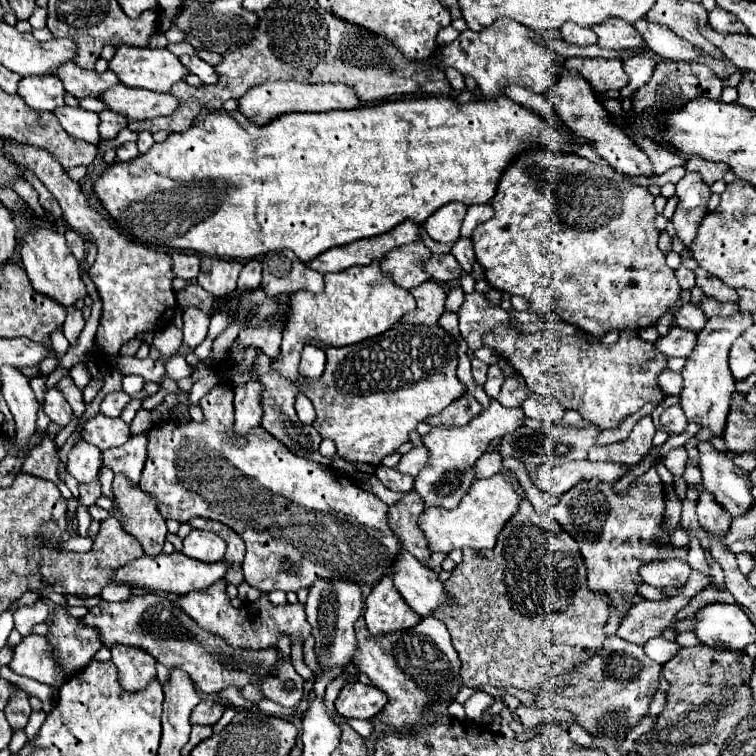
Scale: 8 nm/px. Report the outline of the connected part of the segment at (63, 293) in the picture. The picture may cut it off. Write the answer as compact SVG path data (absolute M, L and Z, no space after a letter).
M36 226L28 232L28 236L22 242L22 266L30 278L30 284L36 292L42 296L48 296L56 300L60 306L68 308L70 304L82 300L88 296L86 284L80 278L80 264L72 256L70 248L66 246L66 240L62 234L58 234L52 228Z

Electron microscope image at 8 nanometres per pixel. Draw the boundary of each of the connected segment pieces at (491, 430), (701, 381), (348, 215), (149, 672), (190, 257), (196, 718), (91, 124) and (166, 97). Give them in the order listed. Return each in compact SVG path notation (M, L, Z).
M492 398L492 404L488 408L482 408L482 412L462 428L432 428L422 438L424 446L430 450L430 460L414 478L414 490L422 496L424 504L456 508L472 484L472 474L470 474L472 464L488 450L488 446L496 438L514 432L524 424L524 420L526 416L522 408L504 408L496 398Z
M736 314L730 318L714 316L708 320L704 330L698 334L698 344L688 356L686 366L682 370L684 388L680 392L680 406L688 418L688 422L696 422L700 428L708 428L714 436L722 436L726 428L726 416L730 408L732 394L736 392L734 376L728 368L728 348L732 348L734 340L752 324L750 314Z
M432 96L432 98L408 98L408 100L396 100L396 102L384 102L380 106L360 106L354 110L338 110L338 112L326 112L326 114L284 114L276 120L270 120L264 126L252 124L238 110L228 112L224 109L214 112L202 112L190 130L170 134L162 144L154 144L146 154L128 160L128 162L114 162L108 166L96 180L94 180L94 194L100 200L100 204L106 208L106 212L114 218L114 222L128 232L128 236L144 246L166 246L176 250L192 250L206 256L216 258L238 258L238 260L250 260L258 258L272 250L292 250L304 264L320 256L322 252L342 246L354 240L370 238L384 234L404 222L406 218L412 218L416 224L422 224L428 216L432 216L440 206L448 202L462 202L466 206L470 204L488 204L490 198L496 192L500 174L516 156L528 146L540 144L550 152L576 152L582 144L576 136L566 136L558 132L554 126L544 122L534 112L522 108L520 104L512 102L506 96L500 96L496 100L478 100L468 104L458 104L444 96Z
M116 644L112 648L112 662L118 666L120 684L130 692L144 688L156 676L156 660L142 648Z
M172 252L172 264L174 264L174 274L178 278L186 280L196 280L200 272L200 258L196 254L174 254Z
M202 700L196 708L194 708L194 712L192 712L192 716L190 716L190 722L192 724L216 724L220 718L222 718L222 714L224 714L224 704L220 704L220 702L214 702L214 700Z
M64 106L64 108L54 110L54 114L70 136L84 140L84 142L92 142L92 144L100 142L100 132L98 132L100 120L96 112L86 112L82 108Z
M118 84L104 92L102 100L106 106L118 114L128 116L128 120L144 120L168 116L178 110L178 100L170 92L148 92L146 88L128 88Z

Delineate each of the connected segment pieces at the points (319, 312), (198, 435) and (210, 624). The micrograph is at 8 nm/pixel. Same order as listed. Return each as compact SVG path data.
M372 262L372 266L352 266L342 272L326 274L322 294L300 290L296 292L296 296L290 296L290 312L282 338L282 352L278 358L274 358L274 366L280 374L296 382L300 352L308 342L320 348L356 344L360 340L386 332L394 326L396 320L400 320L406 312L412 312L414 308L416 304L412 294L392 284L382 274L378 262Z
M216 386L200 400L206 422L162 422L150 428L148 458L140 486L156 496L162 516L178 522L202 516L230 526L246 542L246 558L242 564L244 580L266 594L274 590L298 592L300 588L310 588L318 578L348 580L364 586L386 576L402 552L400 540L388 528L388 504L334 468L324 468L322 464L296 456L260 426L246 434L248 446L228 444L224 434L234 434L232 398L234 392L230 386Z
M220 580L206 590L196 590L180 596L182 610L200 624L206 632L214 632L220 636L226 644L232 648L276 648L280 636L288 636L292 642L294 640L306 640L310 638L310 624L304 616L304 604L284 604L276 606L268 600L266 594L262 594L256 602L242 604L242 606L232 606L228 594L226 594L226 580Z

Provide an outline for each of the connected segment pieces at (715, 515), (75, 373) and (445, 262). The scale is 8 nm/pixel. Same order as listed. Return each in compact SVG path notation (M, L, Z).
M708 490L700 494L696 512L702 530L712 538L722 538L730 530L730 518L724 514L720 504L716 504L716 498Z
M84 362L76 364L76 366L70 370L70 378L74 380L74 384L76 384L80 390L84 390L84 386L90 382L90 376L88 376L88 368L84 366Z
M432 254L428 260L424 260L424 272L428 272L434 280L456 280L462 274L462 268L458 266L456 258L448 254Z

